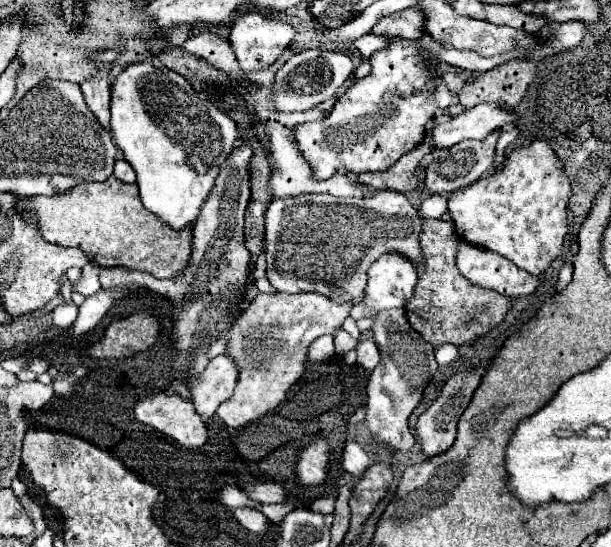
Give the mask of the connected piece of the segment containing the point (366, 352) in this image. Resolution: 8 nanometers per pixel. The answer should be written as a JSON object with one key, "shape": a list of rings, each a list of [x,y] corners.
{"shape":[[[364,341],[364,343],[360,343],[356,347],[356,351],[358,351],[358,363],[364,369],[368,369],[368,371],[372,371],[378,365],[378,361],[380,361],[380,351],[378,349],[372,349],[370,345],[372,345],[370,341]]]}

